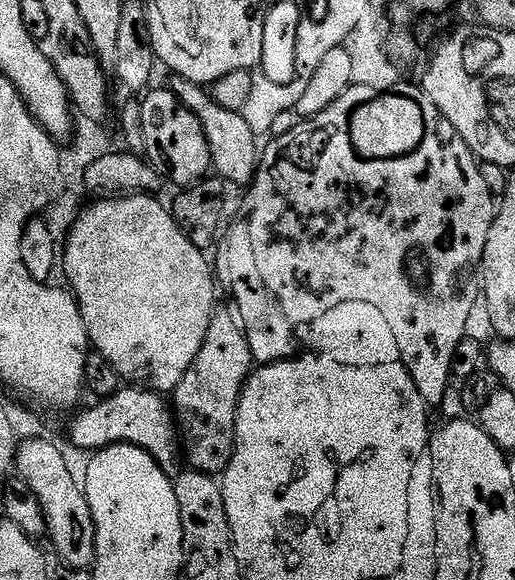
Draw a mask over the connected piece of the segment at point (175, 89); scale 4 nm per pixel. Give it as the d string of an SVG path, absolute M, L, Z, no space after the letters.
M174 76L171 79L172 83L169 83L169 88L171 92L174 94L176 98L180 101L180 103L189 111L192 111L193 115L195 115L198 121L202 125L202 129L206 133L206 138L209 139L210 151L211 151L211 158L212 158L212 166L214 167L216 176L226 184L233 184L233 185L243 185L243 187L250 186L250 184L254 181L254 178L259 170L259 162L261 160L261 145L258 145L257 141L259 141L257 134L249 127L249 123L247 123L242 115L242 113L237 113L233 111L226 111L225 108L217 106L217 103L214 99L212 99L211 95L202 87L195 85L192 81L187 81L183 77L176 77Z

